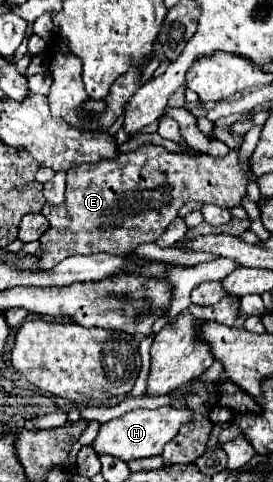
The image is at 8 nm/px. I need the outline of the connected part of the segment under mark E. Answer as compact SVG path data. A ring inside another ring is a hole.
M141 145L113 159L69 169L65 201L61 205L45 203L41 209L51 227L41 235L45 253L41 255L39 267L53 269L55 263L67 257L101 251L129 255L139 243L159 239L187 201L213 203L225 209L239 207L253 175L249 171L251 157L241 163L239 151L239 147L231 149L225 157L207 153L177 155L161 145Z

